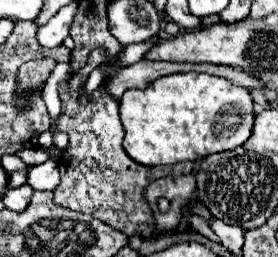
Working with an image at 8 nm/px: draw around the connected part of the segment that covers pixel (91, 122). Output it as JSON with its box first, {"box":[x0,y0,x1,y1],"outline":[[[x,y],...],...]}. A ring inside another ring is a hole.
{"box":[54,82,194,238],"outline":[[[60,82],[62,114],[56,122],[56,126],[58,126],[58,130],[64,130],[70,136],[70,144],[66,148],[66,154],[58,160],[60,184],[54,190],[54,202],[60,204],[60,206],[66,206],[70,210],[90,214],[90,216],[98,218],[100,222],[124,232],[126,236],[138,234],[142,238],[154,238],[154,234],[152,234],[154,232],[154,218],[152,218],[150,206],[144,200],[144,188],[152,180],[162,178],[164,174],[190,174],[194,164],[192,162],[178,162],[178,164],[172,164],[172,166],[142,166],[142,164],[136,164],[132,158],[128,158],[128,154],[122,148],[124,128],[122,128],[120,118],[118,118],[118,102],[112,96],[108,96],[108,92],[104,92],[102,86],[88,96],[86,106],[78,104],[78,94],[80,94],[80,90],[68,92],[66,84]]]}

